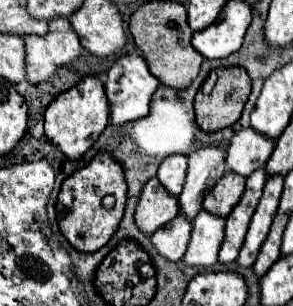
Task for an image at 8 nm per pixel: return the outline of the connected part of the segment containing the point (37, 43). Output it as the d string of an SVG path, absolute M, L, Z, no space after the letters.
M50 19L46 35L26 35L26 79L30 83L48 81L58 67L68 65L80 55L82 45L68 19Z

